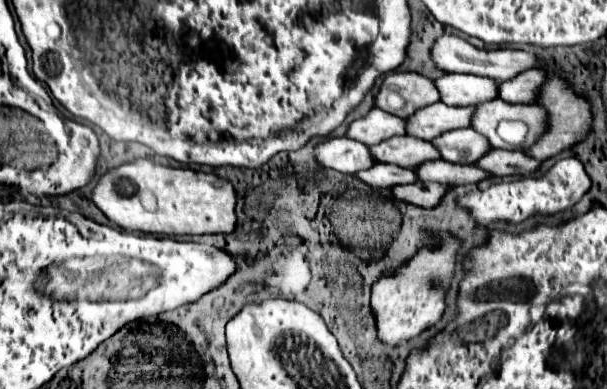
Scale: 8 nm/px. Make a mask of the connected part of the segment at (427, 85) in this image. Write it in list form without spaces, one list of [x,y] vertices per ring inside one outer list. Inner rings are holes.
[[[391,72],[385,76],[383,86],[377,94],[377,108],[407,118],[413,116],[419,108],[439,102],[439,90],[435,82],[415,74],[415,72]]]

